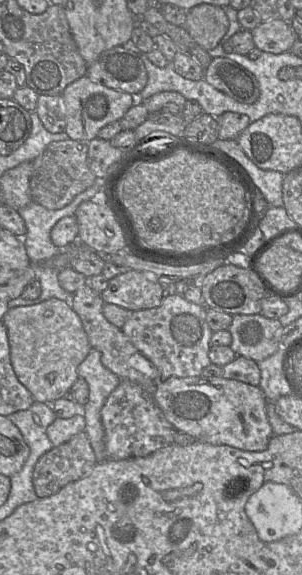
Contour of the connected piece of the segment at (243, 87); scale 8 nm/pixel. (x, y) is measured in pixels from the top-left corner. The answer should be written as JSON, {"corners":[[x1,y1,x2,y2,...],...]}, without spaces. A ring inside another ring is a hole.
{"corners":[[225,56,212,58,204,71,204,80,242,104,253,104,260,97,260,87,256,77]]}

